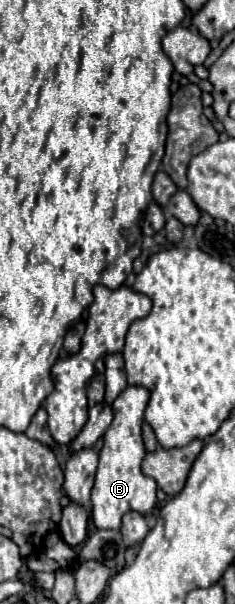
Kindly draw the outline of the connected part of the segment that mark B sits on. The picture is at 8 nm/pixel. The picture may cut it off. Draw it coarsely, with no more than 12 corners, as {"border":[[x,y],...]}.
{"border":[[128,386],[112,404],[92,488],[92,520],[120,530],[156,506],[142,474],[150,392]]}

